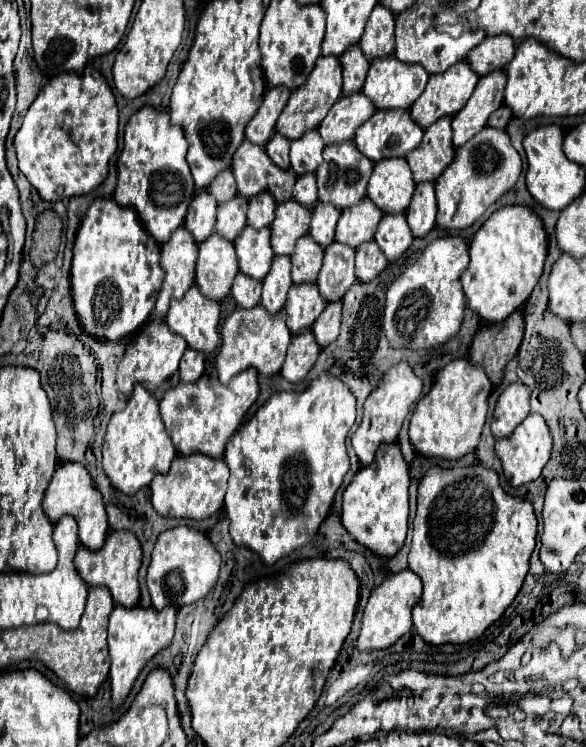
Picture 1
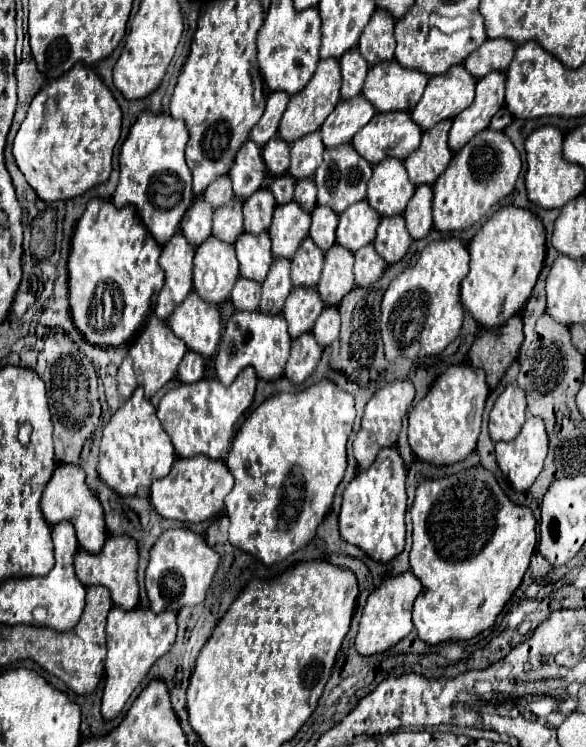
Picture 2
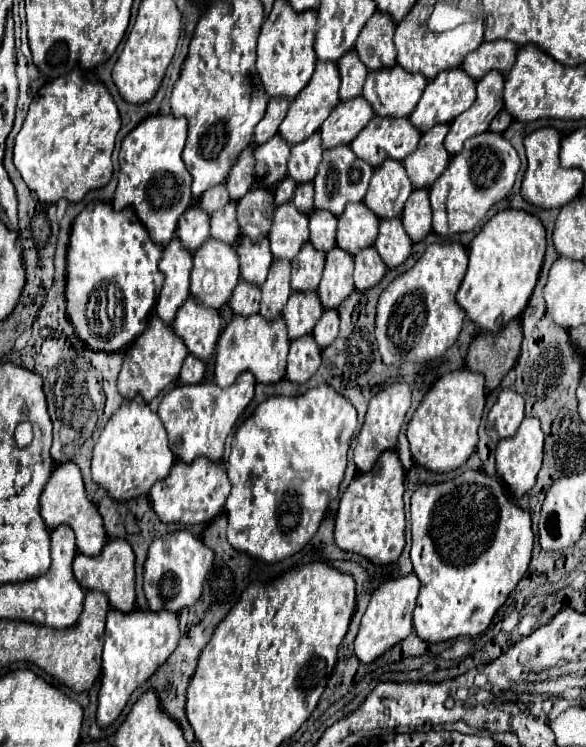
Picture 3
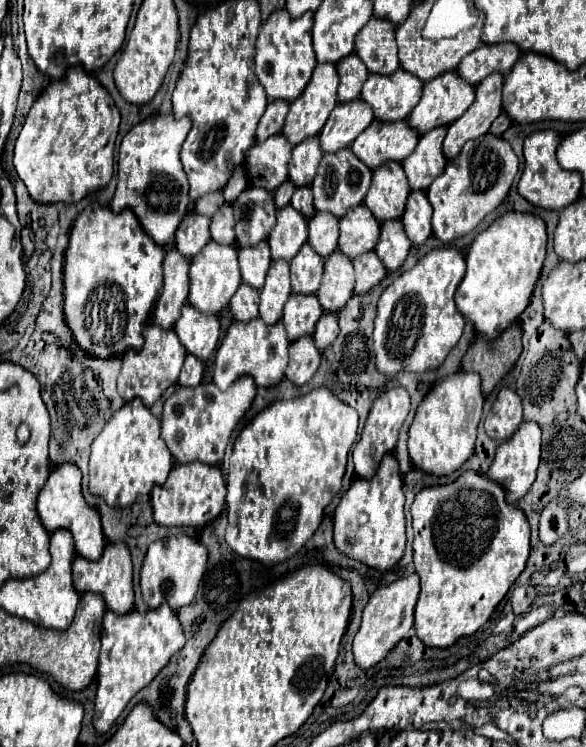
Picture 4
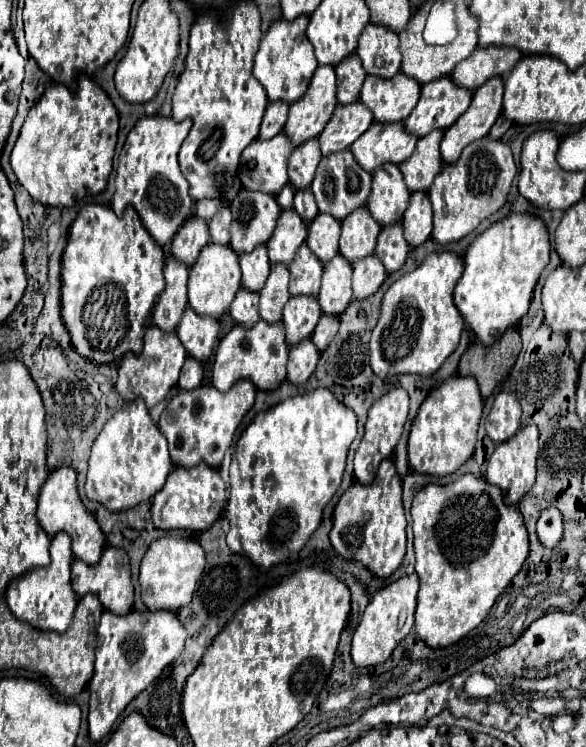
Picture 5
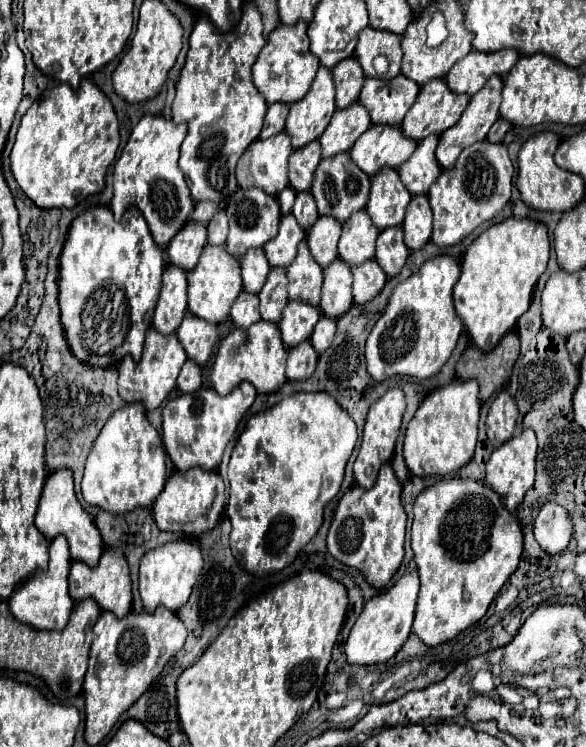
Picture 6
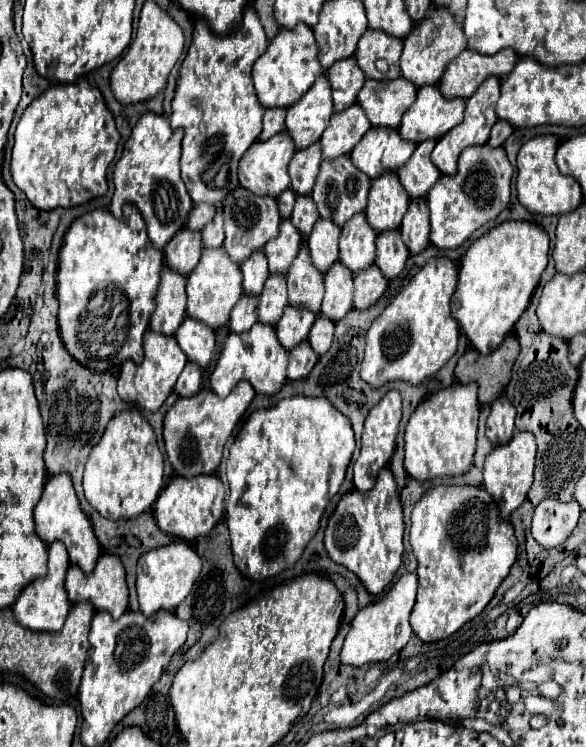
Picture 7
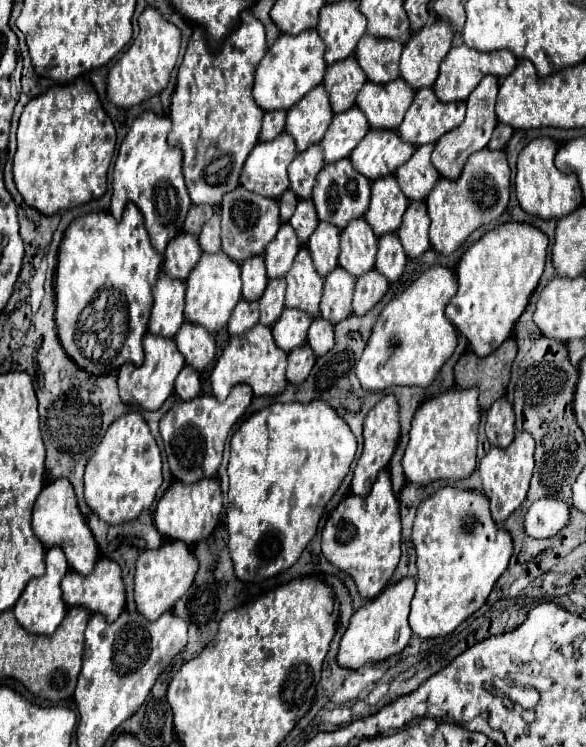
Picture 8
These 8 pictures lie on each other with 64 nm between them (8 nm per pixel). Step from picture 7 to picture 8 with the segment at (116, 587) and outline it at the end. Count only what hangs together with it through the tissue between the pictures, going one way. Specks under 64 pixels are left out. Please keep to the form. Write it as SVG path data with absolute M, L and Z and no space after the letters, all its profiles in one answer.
M100 558L94 566L94 572L88 576L70 570L62 580L62 598L68 606L84 606L90 612L104 614L108 620L116 620L116 616L120 616L120 612L126 606L126 590L124 590L120 566L114 560Z

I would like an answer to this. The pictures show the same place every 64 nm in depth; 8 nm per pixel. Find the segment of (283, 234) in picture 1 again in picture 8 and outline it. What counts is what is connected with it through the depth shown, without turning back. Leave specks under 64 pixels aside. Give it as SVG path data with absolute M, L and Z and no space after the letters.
M282 224L280 232L276 234L272 244L268 244L268 248L264 252L268 278L286 276L286 272L292 266L292 260L298 254L298 250L300 250L300 240L298 240L296 232L292 232L290 224Z

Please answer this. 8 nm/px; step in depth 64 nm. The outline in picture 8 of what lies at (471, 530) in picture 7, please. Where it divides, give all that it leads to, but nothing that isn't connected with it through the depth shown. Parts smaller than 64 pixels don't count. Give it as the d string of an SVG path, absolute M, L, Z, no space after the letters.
M444 486L426 498L414 518L412 544L416 550L416 594L410 610L410 626L418 638L438 638L454 632L466 618L478 612L490 596L496 580L506 572L514 554L514 542L508 530L500 528L490 516L488 498L476 490Z

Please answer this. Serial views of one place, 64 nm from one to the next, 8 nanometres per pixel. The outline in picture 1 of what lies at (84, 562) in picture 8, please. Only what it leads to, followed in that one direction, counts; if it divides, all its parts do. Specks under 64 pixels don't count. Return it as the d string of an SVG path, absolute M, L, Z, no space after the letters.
M62 462L58 464L54 478L46 490L42 508L46 512L46 516L50 518L50 522L56 522L58 518L70 514L76 518L78 522L78 534L80 534L80 542L84 546L88 546L90 550L98 550L106 536L108 536L108 520L106 520L106 510L104 510L104 502L102 502L102 494L96 490L96 486L92 484L92 478L88 476L88 470L82 464L72 464L72 462Z

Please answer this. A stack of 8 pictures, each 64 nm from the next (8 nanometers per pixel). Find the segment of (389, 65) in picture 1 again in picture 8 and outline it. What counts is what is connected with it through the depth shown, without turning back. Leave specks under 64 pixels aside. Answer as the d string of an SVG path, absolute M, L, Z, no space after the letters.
M396 78L388 84L366 82L358 92L356 106L366 114L372 128L396 130L412 100L414 90L402 78Z

